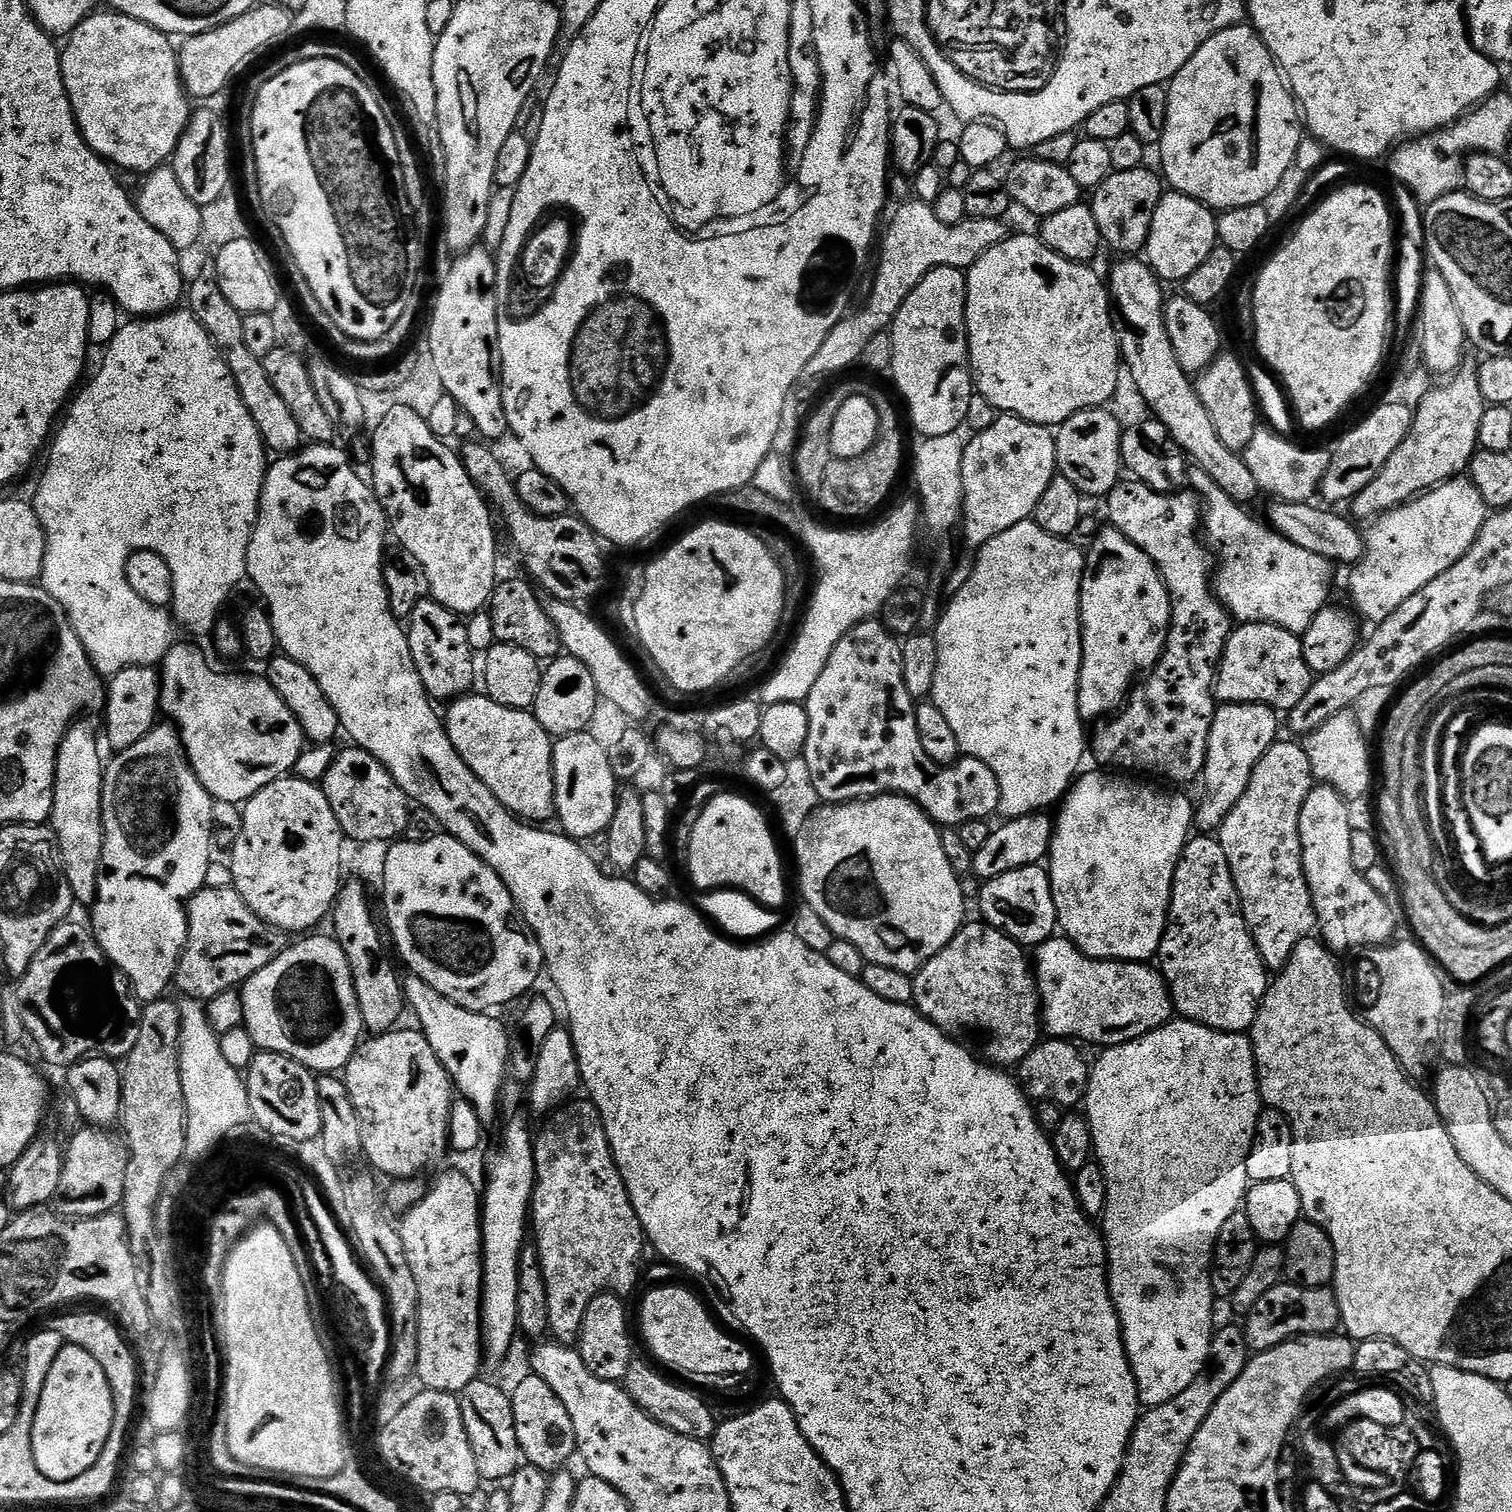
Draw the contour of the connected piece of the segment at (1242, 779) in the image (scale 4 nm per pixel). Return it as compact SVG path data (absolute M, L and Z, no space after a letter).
M1220 704L1217 707L1210 726L1206 762L1202 773L1204 793L1200 796L1200 804L1198 800L1194 808L1194 828L1197 833L1215 833L1222 826L1222 822L1226 822L1230 810L1234 810L1238 798L1242 798L1242 794L1246 794L1246 786L1250 786L1254 766L1258 766L1262 754L1266 754L1266 750L1270 750L1270 746L1278 739L1276 731L1282 728L1282 724L1281 721L1279 724L1276 719L1278 719L1276 709L1267 708L1265 704Z

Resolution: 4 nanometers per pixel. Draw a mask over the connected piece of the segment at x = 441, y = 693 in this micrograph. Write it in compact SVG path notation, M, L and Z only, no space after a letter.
M431 598L422 599L416 604L408 617L406 626L408 641L410 642L411 658L414 660L415 669L422 678L423 686L433 701L451 702L458 696L469 695L473 691L474 678L478 676L478 666L474 664L476 654L468 642L466 622L456 612L446 610L444 606Z

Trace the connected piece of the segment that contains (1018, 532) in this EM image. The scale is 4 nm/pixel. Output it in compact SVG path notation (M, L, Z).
M1035 519L1018 522L1018 526L1010 526L1010 530L998 534L998 538L990 538L990 542L986 542L983 548L979 549L974 560L972 576L966 582L966 586L951 597L952 601L948 604L948 624L937 623L937 628L934 629L938 646L938 670L932 687L931 703L936 704L938 710L942 710L942 715L950 721L950 727L958 737L961 753L986 762L986 766L994 770L994 778L998 778L1000 791L999 815L1004 816L1005 821L1017 820L1019 816L1040 814L1048 810L1051 804L1059 805L1081 771L1080 763L1084 760L1084 752L1086 756L1086 722L1078 710L1078 678L1082 670L1080 591L1086 552L1083 547L1079 548L1072 543L1076 542L1042 530L1042 526L1038 526Z

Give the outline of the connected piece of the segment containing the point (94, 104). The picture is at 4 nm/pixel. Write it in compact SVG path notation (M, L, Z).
M93 11L67 37L68 45L63 45L60 54L62 78L85 142L109 165L147 174L165 167L176 153L188 125L190 100L180 78L180 61L173 41L154 26L146 26L146 22L107 11Z

